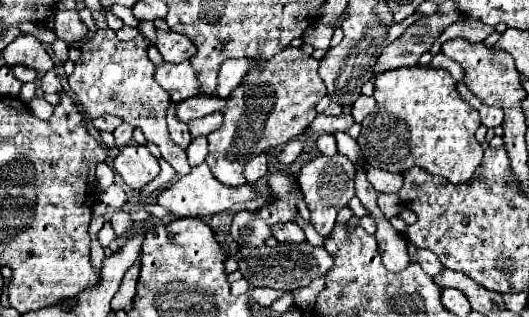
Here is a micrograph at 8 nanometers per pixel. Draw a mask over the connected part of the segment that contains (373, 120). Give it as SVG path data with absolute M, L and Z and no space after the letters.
M402 67L388 73L384 71L374 79L374 99L376 111L362 121L362 131L358 137L362 157L368 165L384 169L388 173L404 173L410 167L422 167L424 171L440 175L456 185L472 181L482 161L482 147L474 137L476 129L480 127L480 117L476 109L460 99L456 91L456 81L446 69Z

